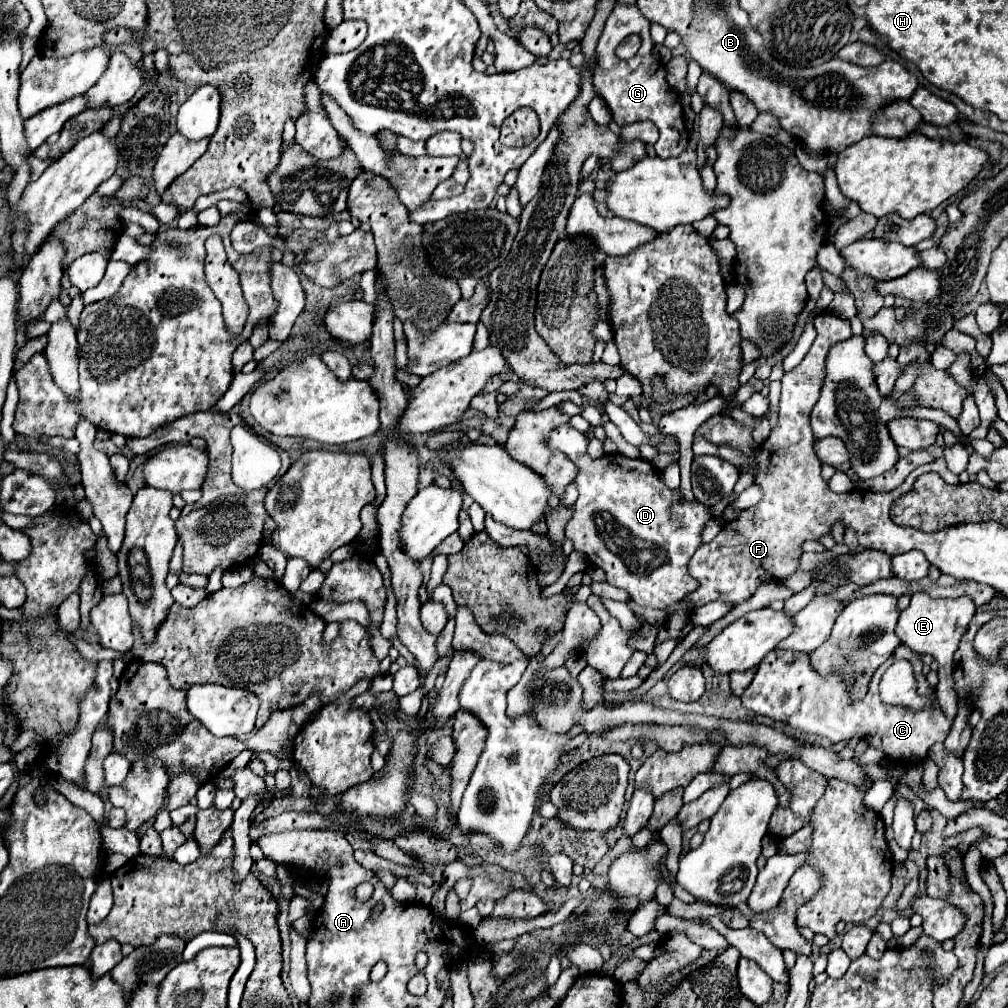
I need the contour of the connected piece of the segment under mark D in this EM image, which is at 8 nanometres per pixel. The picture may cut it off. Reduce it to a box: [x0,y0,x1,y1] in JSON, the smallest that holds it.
[548,424,710,608]

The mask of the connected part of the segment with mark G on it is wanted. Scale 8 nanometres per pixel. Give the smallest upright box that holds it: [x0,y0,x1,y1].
[594,4,688,158]

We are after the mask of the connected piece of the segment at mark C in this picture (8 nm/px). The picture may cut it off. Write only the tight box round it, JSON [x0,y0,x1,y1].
[740,644,952,762]

